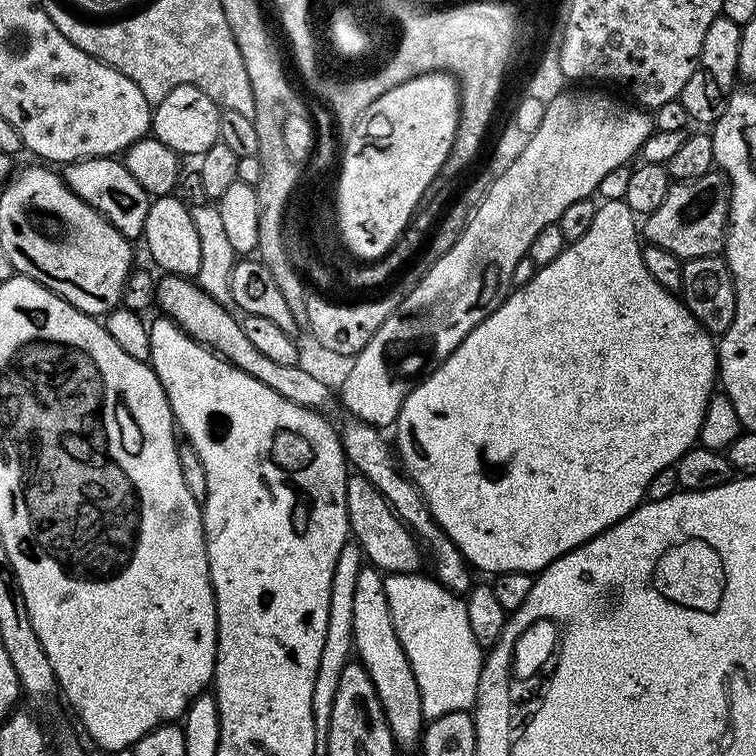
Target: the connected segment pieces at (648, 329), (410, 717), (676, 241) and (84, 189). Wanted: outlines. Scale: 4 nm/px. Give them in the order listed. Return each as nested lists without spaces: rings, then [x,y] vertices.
[[[623,199],[604,200],[597,207],[590,230],[586,230],[582,238],[571,241],[554,262],[537,267],[534,278],[530,278],[526,286],[509,291],[502,306],[498,306],[498,310],[494,310],[494,314],[487,316],[477,328],[470,330],[467,338],[413,387],[412,393],[404,399],[400,417],[394,425],[394,447],[404,471],[428,503],[433,520],[456,543],[456,549],[473,569],[481,568],[491,574],[535,574],[562,554],[602,534],[645,503],[650,478],[673,467],[682,454],[699,441],[702,418],[717,384],[713,333],[698,323],[677,293],[665,290],[654,274],[646,270],[638,220],[628,203]]]
[[[364,566],[358,574],[354,589],[352,642],[359,663],[370,674],[386,714],[397,749],[412,748],[421,743],[426,717],[422,710],[422,694],[418,694],[418,681],[410,670],[410,658],[398,642],[394,631],[394,618],[390,618],[390,602],[386,602],[384,576],[379,568]]]
[[[713,170],[697,180],[681,180],[668,185],[668,193],[658,206],[643,221],[642,236],[649,244],[662,246],[662,250],[670,250],[670,254],[680,257],[681,260],[693,260],[699,256],[714,256],[723,253],[724,237],[728,235],[728,198],[730,185],[723,172]]]
[[[92,156],[67,165],[62,175],[70,190],[74,190],[82,202],[101,212],[123,236],[143,237],[150,197],[146,189],[138,186],[138,180],[126,170],[123,162],[111,156]]]

